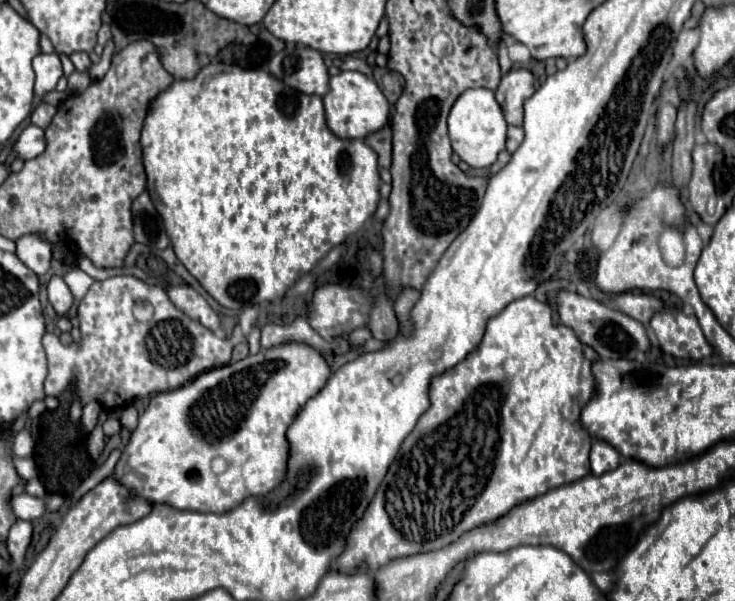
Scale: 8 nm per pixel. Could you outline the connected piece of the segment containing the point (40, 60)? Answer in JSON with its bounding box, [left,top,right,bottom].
[33,52,63,96]

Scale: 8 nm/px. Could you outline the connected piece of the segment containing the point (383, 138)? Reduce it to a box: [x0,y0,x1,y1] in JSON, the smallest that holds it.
[365,126,391,168]

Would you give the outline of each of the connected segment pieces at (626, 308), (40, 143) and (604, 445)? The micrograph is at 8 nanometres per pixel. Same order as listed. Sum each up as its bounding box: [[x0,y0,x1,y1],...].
[[615,292,663,326],[15,126,45,160],[591,440,621,476]]

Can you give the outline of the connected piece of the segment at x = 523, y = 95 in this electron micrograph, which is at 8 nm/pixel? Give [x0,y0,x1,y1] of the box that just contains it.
[495,70,535,126]

